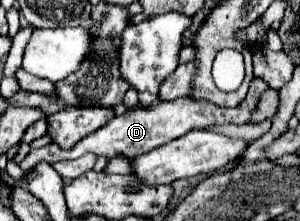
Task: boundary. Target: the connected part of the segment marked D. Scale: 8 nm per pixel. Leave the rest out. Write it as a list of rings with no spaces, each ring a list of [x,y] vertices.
[[[254,79],[248,91],[248,103],[240,103],[238,107],[218,107],[214,103],[208,101],[194,101],[190,97],[182,97],[176,101],[168,101],[168,103],[158,103],[152,105],[150,109],[136,109],[136,111],[126,111],[118,117],[114,117],[110,123],[106,123],[104,127],[100,127],[100,131],[90,133],[88,137],[80,139],[80,143],[76,143],[76,147],[72,147],[68,151],[68,159],[78,159],[84,153],[94,153],[94,155],[104,155],[106,159],[112,159],[116,155],[128,155],[128,157],[138,157],[148,153],[150,149],[160,147],[162,143],[170,143],[172,139],[178,139],[180,135],[186,135],[192,129],[202,129],[202,127],[210,127],[210,125],[224,125],[224,123],[248,123],[256,101],[260,97],[260,93],[268,89],[268,85],[264,85],[262,81]]]

